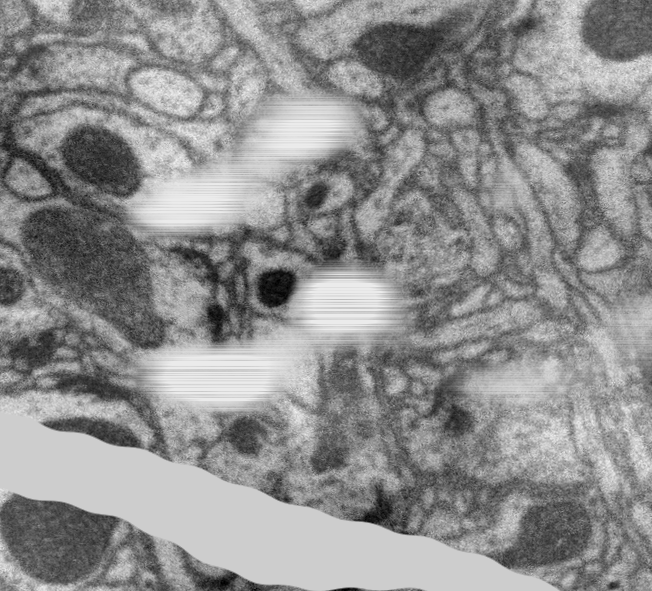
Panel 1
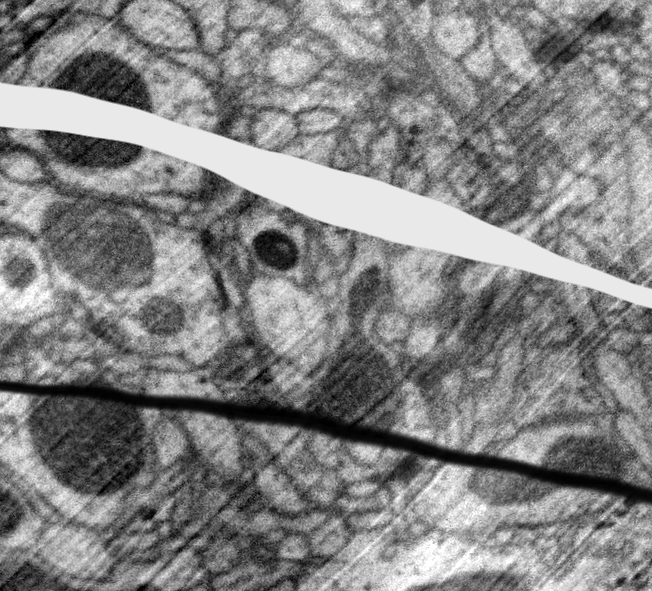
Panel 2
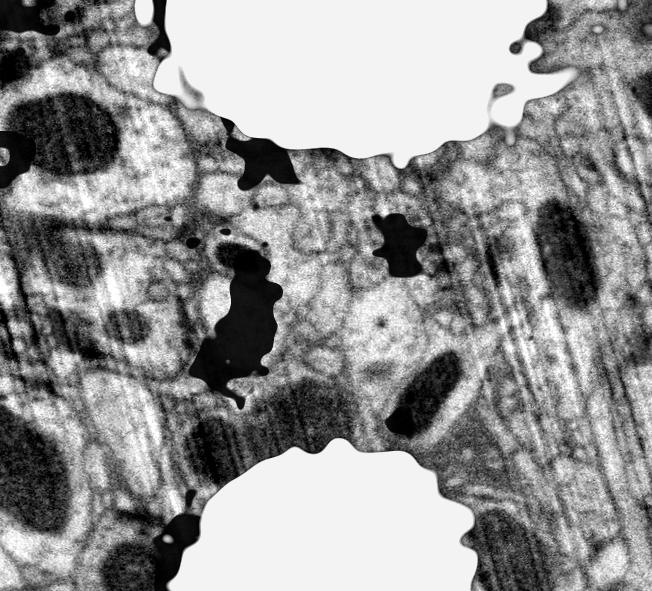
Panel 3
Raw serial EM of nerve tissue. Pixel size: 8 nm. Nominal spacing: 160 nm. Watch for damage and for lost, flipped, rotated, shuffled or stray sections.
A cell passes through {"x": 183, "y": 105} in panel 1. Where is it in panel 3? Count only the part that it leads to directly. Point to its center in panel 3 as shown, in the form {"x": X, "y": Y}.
{"x": 137, "y": 71}

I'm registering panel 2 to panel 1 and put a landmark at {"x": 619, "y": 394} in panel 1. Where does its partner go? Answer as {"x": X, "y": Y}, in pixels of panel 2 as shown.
{"x": 635, "y": 334}

